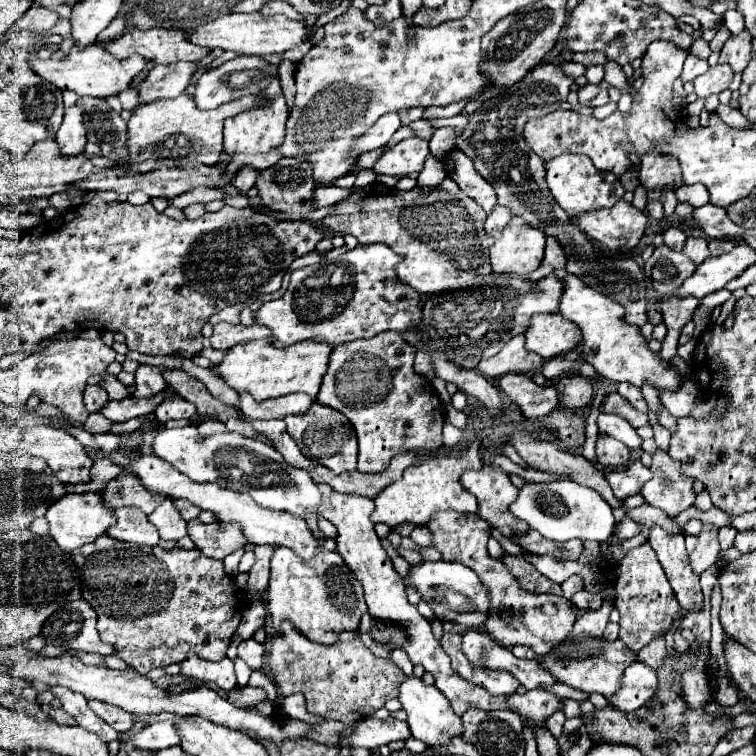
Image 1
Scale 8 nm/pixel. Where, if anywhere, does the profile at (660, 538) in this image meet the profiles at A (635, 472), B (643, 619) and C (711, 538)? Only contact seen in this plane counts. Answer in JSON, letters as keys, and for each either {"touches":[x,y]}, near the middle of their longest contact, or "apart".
{"A":"apart","B":{"touches":[666,576]},"C":{"touches":[691,566]}}

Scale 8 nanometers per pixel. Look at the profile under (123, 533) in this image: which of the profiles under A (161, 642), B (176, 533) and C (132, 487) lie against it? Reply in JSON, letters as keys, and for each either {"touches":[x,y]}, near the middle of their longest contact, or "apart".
{"A":{"touches":[130,542]},"B":{"touches":[153,525]},"C":{"touches":[132,506]}}

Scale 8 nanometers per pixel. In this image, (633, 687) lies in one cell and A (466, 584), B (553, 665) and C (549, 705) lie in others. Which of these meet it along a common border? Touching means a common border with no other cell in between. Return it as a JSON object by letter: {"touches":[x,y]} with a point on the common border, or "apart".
{"A":"apart","B":{"touches":[621,679]},"C":"apart"}

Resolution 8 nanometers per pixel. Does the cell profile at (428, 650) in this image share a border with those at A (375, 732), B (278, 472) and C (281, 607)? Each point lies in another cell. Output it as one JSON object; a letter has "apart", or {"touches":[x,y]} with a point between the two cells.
{"A":"apart","B":{"touches":[320,499]},"C":{"touches":[355,577]}}

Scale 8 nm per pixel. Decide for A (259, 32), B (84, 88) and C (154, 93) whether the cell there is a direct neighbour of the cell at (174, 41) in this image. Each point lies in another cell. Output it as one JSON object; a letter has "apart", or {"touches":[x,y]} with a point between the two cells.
{"A":{"touches":[197,45]},"B":{"touches":[123,58]},"C":{"touches":[177,61]}}

